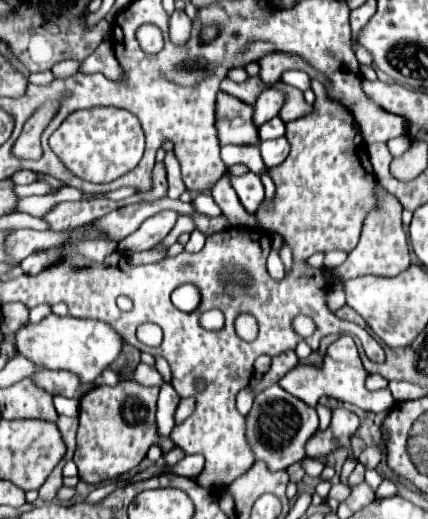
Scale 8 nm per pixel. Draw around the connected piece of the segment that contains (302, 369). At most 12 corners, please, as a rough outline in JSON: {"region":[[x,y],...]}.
{"region":[[350,336],[332,342],[318,366],[298,362],[279,385],[316,406],[340,398],[368,412],[390,410],[388,388],[366,388]]}

